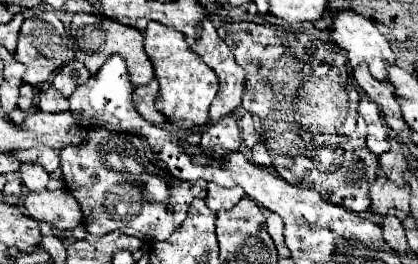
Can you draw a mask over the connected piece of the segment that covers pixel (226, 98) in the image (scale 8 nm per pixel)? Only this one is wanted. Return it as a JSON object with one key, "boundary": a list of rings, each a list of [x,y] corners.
{"boundary":[[[210,20],[202,22],[198,34],[200,38],[192,48],[220,78],[218,94],[210,106],[210,120],[216,122],[218,118],[234,112],[240,106],[242,94],[246,92],[246,72],[234,60],[232,50],[218,36]]]}

